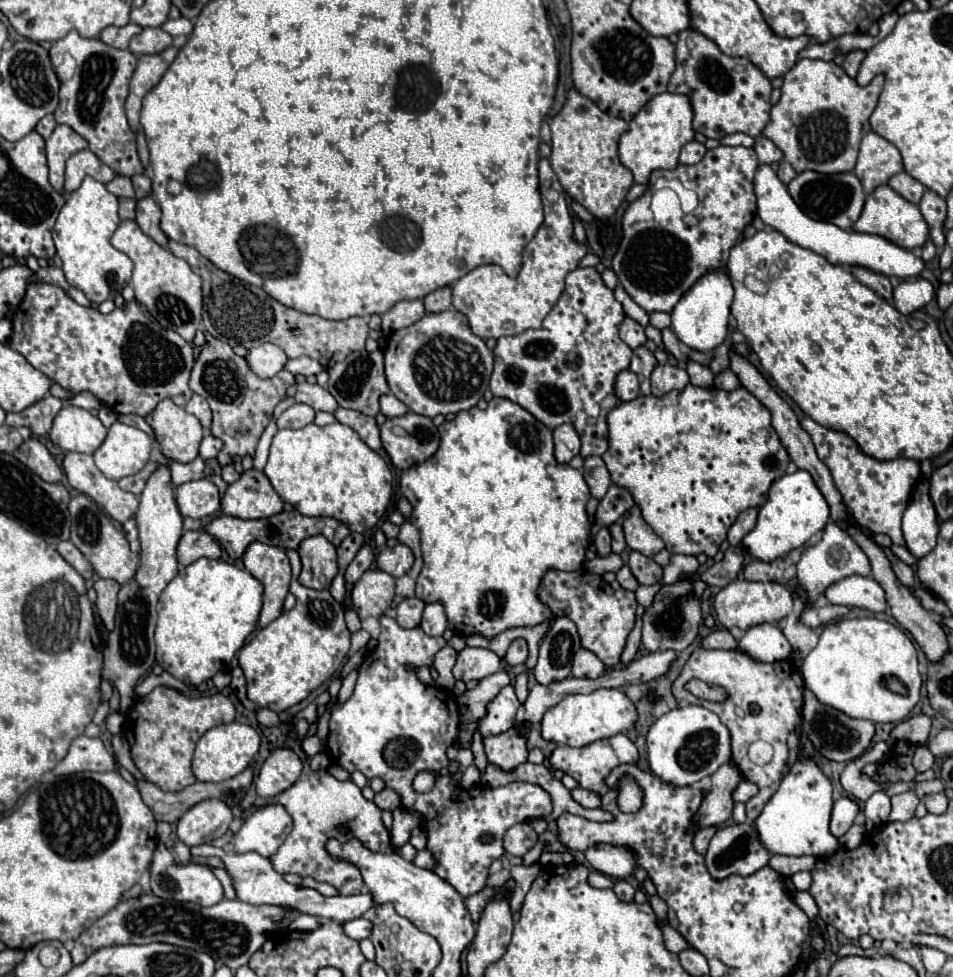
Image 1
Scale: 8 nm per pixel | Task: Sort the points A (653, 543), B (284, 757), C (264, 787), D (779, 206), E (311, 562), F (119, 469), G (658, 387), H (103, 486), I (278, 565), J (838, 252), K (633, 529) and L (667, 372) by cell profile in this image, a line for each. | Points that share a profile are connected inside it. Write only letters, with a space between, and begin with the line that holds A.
A K
B C
D J
E
F
G L
H
I

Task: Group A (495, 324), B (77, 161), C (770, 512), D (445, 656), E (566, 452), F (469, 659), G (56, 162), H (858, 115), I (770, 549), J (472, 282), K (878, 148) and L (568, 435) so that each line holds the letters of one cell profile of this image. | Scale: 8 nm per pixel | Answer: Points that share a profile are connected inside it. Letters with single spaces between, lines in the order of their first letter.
A J
B
C I
D
E L
F
G
H
K

